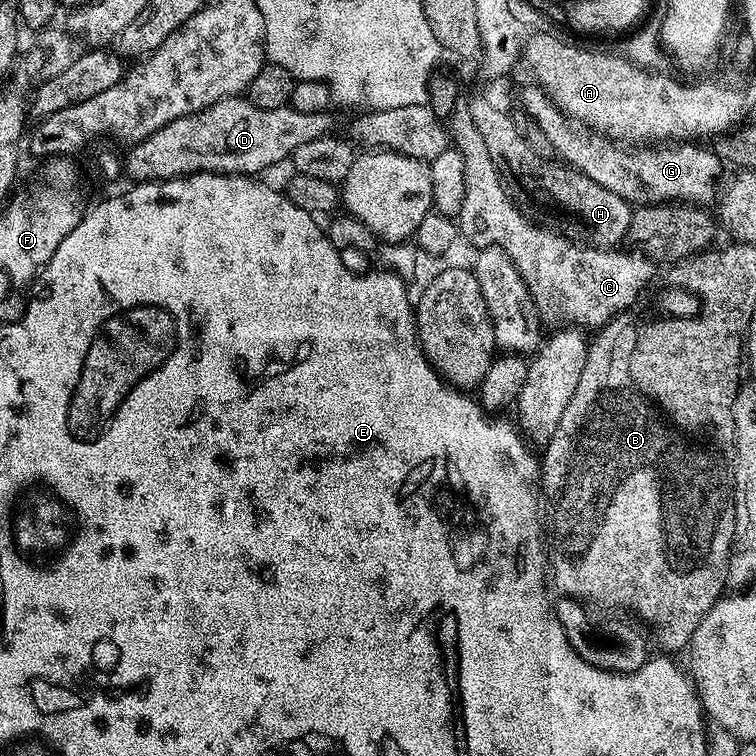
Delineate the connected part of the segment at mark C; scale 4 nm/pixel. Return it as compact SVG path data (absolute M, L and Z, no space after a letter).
M471 122L463 123L457 126L456 132L454 128L455 147L459 148L466 162L466 199L458 217L463 239L465 236L475 246L496 244L510 254L545 325L599 330L632 307L653 283L653 261L632 250L616 252L620 250L597 248L584 242L575 244L548 228L539 228L506 187L504 177L490 158L490 150L486 150L486 142L482 142L482 134L478 134Z

